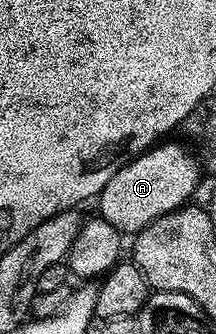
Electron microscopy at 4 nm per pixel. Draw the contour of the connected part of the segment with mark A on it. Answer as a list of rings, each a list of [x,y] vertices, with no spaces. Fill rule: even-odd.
[[[169,142],[154,145],[129,163],[124,163],[119,173],[115,173],[115,177],[111,177],[111,181],[107,181],[101,190],[100,218],[106,219],[113,228],[126,236],[136,236],[151,221],[186,206],[192,200],[189,198],[194,198],[199,184],[198,160],[188,150],[185,152],[179,144]]]

